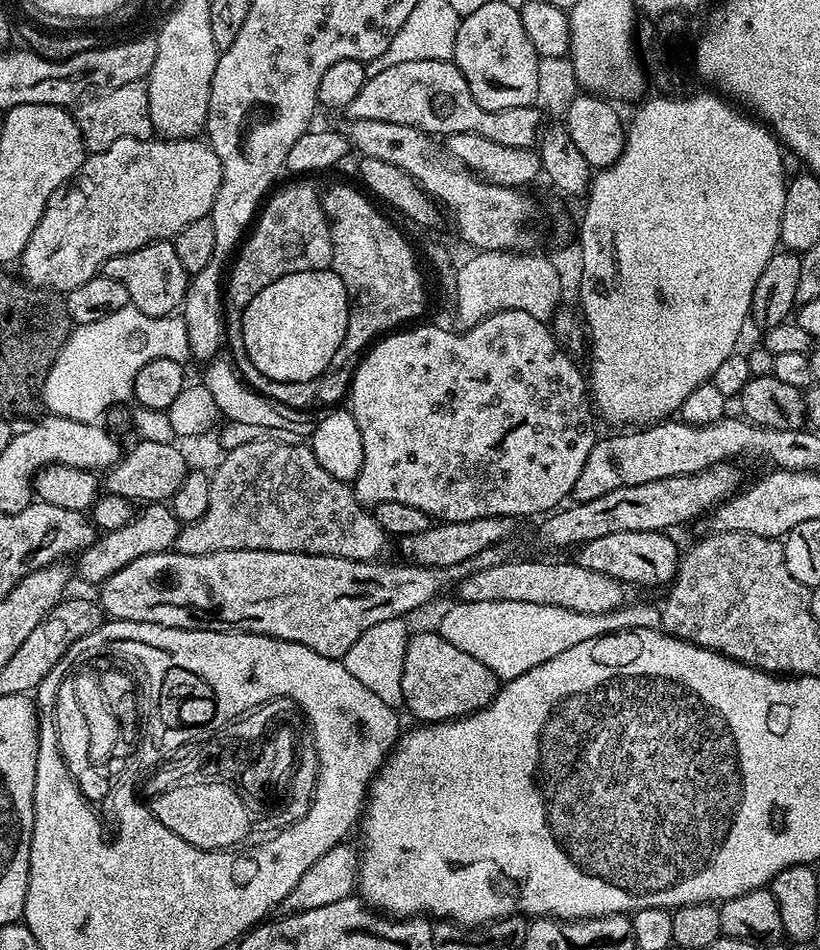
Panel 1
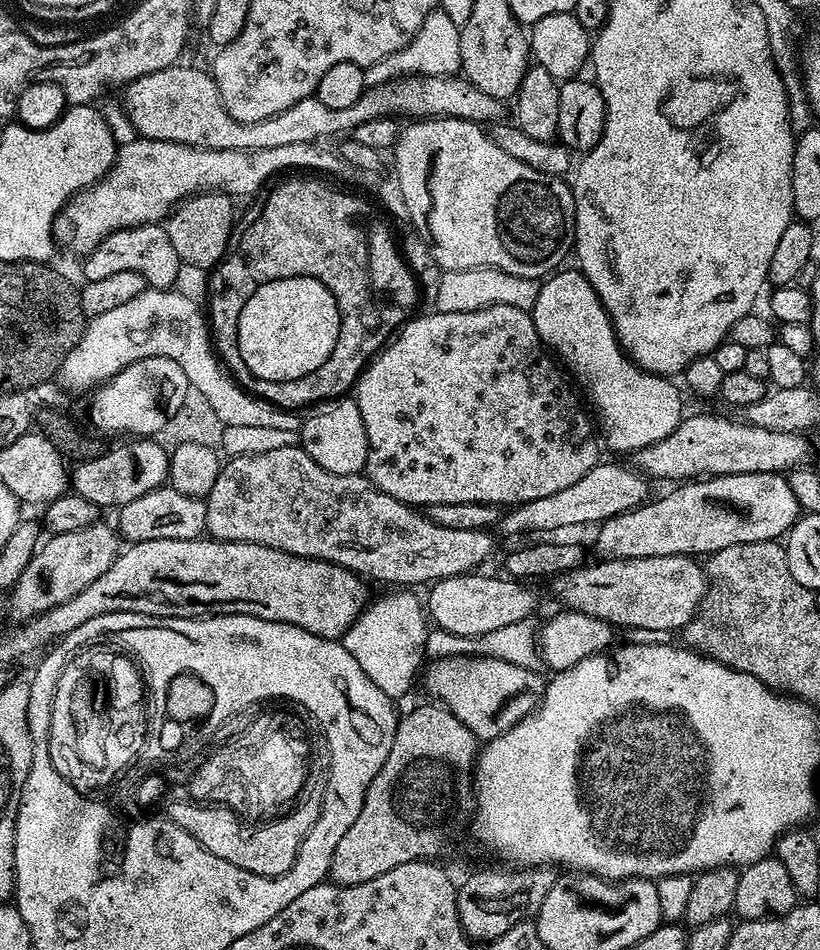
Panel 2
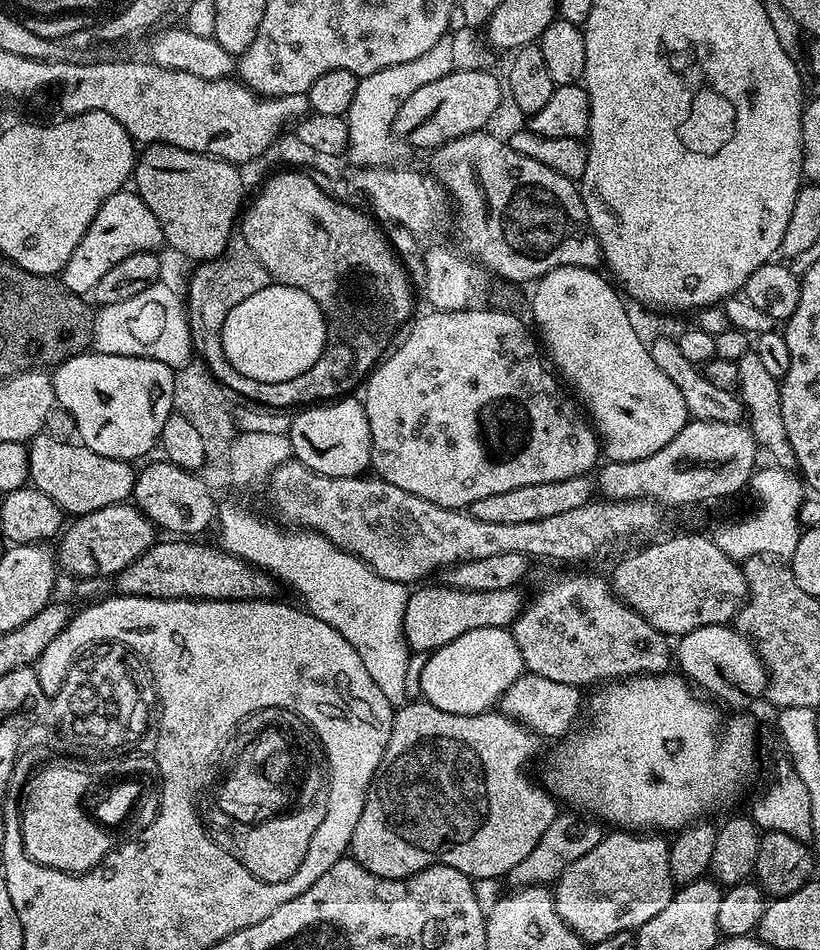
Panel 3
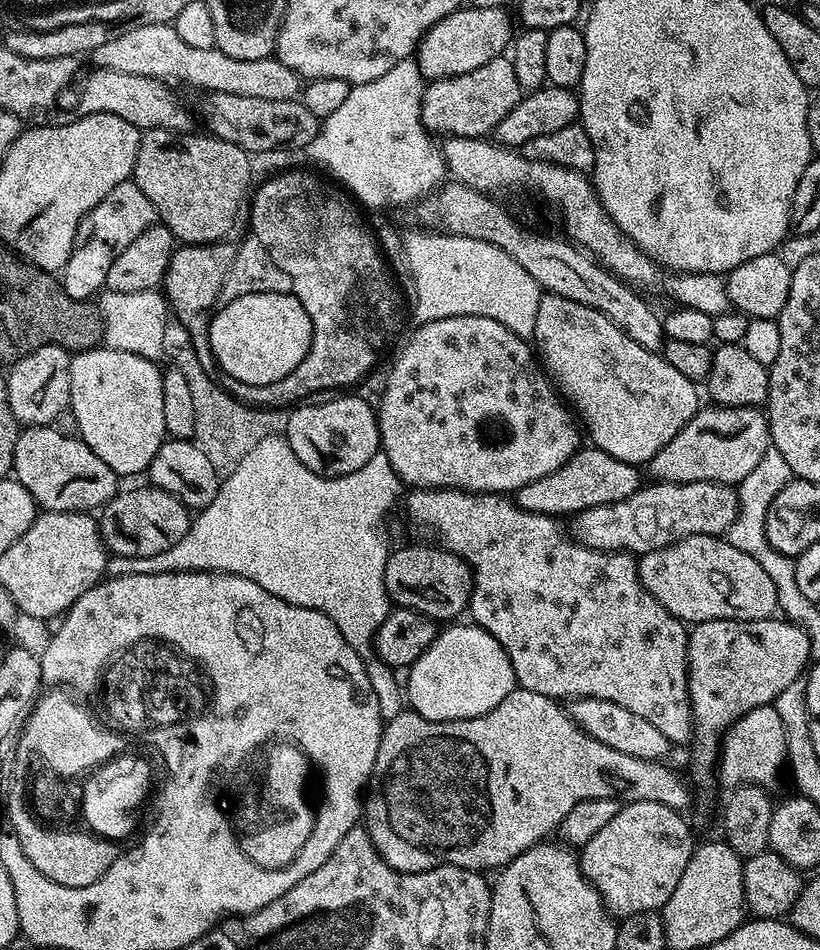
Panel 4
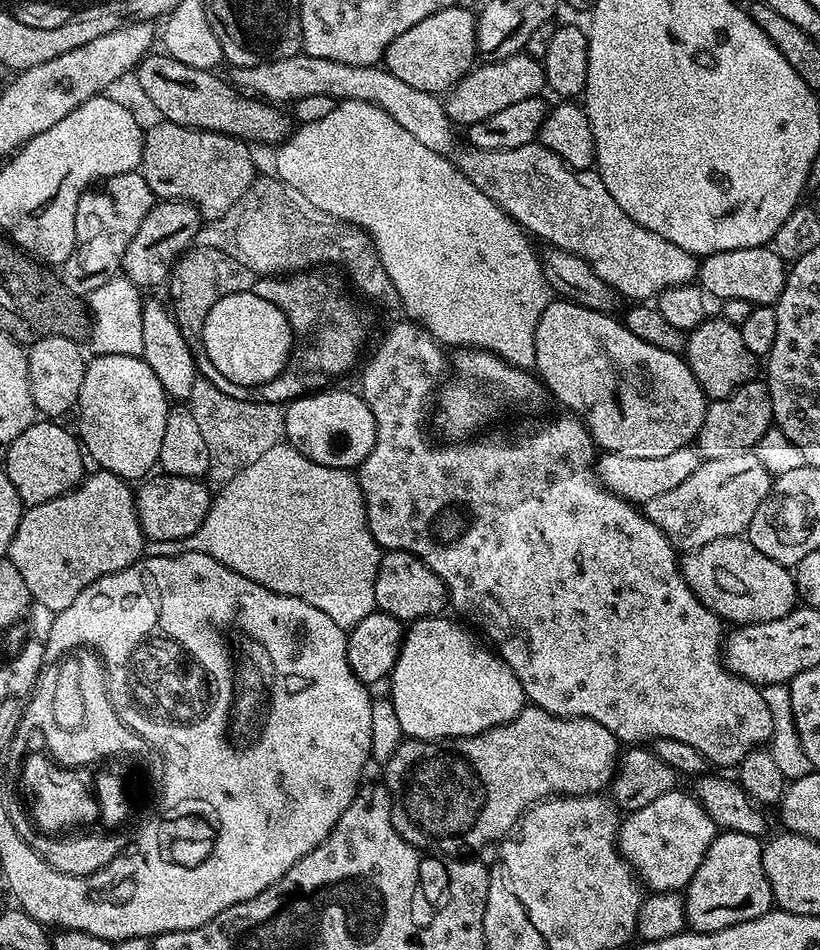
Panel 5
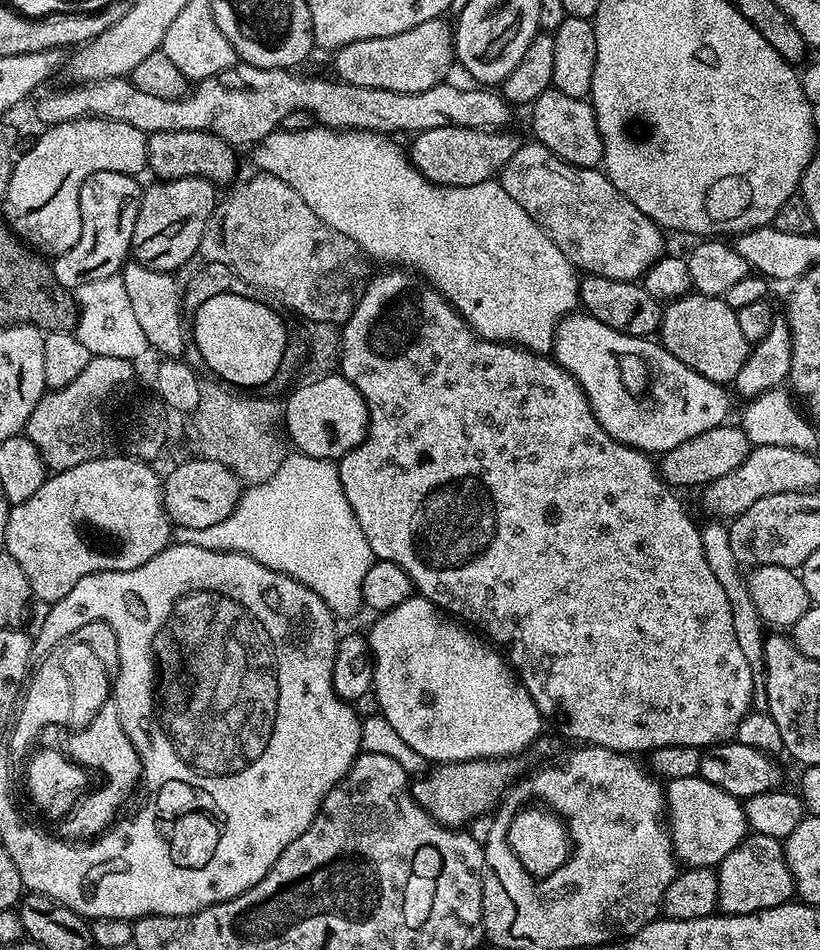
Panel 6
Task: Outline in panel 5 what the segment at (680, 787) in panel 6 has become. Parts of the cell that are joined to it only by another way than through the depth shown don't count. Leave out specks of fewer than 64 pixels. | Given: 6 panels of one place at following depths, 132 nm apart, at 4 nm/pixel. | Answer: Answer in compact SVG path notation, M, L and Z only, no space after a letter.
M680 791L662 794L650 806L629 812L620 821L620 854L631 864L633 873L649 884L652 892L680 892L687 888L690 878L694 878L694 870L702 866L706 850L718 834L716 823L700 801L691 791Z

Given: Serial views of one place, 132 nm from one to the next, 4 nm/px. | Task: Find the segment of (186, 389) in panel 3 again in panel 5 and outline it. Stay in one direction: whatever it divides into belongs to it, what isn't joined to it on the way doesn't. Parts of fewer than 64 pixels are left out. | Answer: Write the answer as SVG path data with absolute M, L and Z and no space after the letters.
M198 376L187 405L194 415L194 422L202 431L206 446L209 447L210 466L207 477L211 483L216 482L215 485L222 486L233 480L246 466L258 462L267 450L272 450L274 446L285 441L285 405L283 404L241 401L233 393L218 390L207 377Z

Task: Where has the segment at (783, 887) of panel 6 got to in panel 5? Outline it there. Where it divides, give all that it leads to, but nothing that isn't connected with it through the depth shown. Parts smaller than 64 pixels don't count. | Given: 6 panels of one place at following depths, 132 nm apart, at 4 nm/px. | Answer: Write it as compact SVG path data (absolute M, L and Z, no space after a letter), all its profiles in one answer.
M721 831L706 850L702 866L694 870L687 888L683 889L687 927L693 932L717 932L742 922L750 922L773 911L774 901L768 880L762 870L761 837Z

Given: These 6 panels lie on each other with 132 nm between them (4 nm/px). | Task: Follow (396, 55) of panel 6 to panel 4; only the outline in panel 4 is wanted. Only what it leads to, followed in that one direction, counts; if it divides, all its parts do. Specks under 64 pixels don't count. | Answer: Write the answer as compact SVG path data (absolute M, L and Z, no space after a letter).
M461 6L442 18L420 40L414 59L422 70L425 81L441 80L458 74L470 74L478 66L486 66L494 58L505 55L514 39L512 20L499 8L473 8Z

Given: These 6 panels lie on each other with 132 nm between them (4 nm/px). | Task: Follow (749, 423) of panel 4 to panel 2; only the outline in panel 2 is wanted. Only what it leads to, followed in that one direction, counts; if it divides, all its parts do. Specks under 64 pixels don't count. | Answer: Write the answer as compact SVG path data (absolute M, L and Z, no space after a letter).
M598 462L574 486L566 486L566 490L558 490L558 494L549 494L547 498L534 498L534 502L526 502L507 509L500 517L498 531L504 536L524 536L527 532L548 532L544 534L556 534L559 528L576 528L579 524L599 525L606 520L613 520L618 514L628 512L631 508L639 508L649 499L649 481L635 467L623 468L620 464L604 464Z

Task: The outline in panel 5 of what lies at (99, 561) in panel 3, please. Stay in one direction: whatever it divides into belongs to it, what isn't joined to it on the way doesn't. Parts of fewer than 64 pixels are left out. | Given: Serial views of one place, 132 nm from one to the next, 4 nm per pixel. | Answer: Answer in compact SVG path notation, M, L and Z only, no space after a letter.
M152 474L135 489L136 513L140 529L148 540L186 540L202 526L214 499L209 485L200 478Z

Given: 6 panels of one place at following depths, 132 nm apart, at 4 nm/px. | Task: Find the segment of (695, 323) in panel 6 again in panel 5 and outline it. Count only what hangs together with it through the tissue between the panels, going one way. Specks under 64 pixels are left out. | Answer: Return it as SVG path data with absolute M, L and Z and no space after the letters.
M723 318L703 320L697 328L687 333L686 359L688 368L700 383L700 388L709 401L721 400L734 394L742 385L757 375L758 357L750 354L746 342L742 342L739 327L726 322Z

